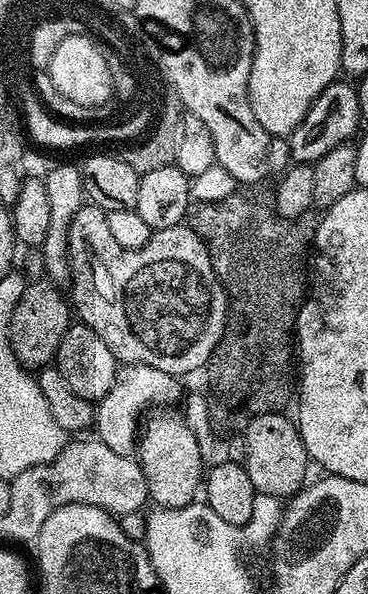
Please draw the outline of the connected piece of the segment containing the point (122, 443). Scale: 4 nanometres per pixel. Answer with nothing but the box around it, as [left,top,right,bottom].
[92,363,182,457]

